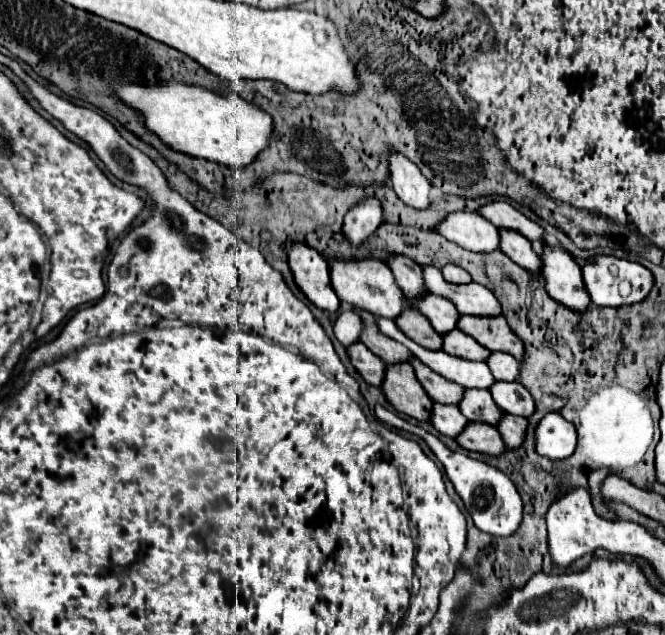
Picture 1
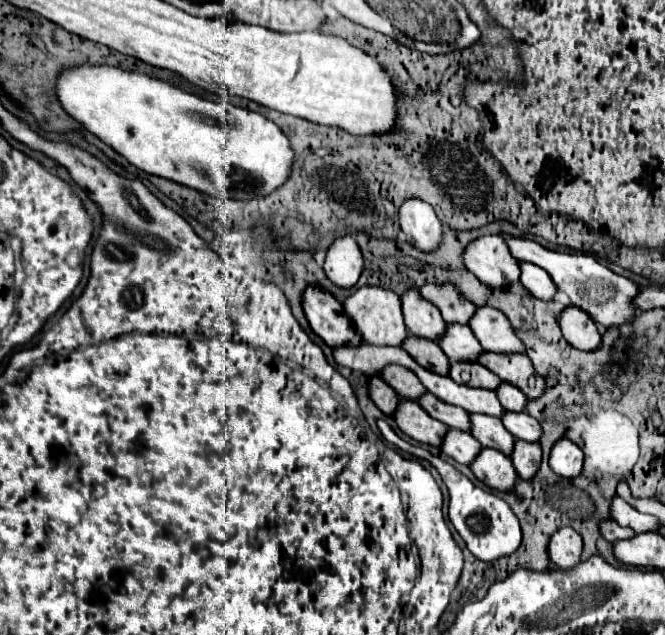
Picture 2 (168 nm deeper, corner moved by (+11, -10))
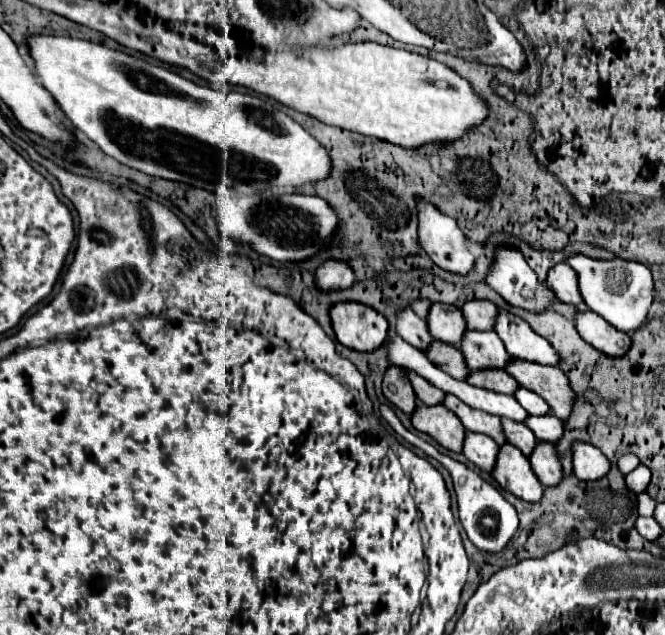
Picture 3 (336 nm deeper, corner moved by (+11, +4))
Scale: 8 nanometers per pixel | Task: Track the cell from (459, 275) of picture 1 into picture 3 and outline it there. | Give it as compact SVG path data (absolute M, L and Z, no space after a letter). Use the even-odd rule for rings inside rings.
M477 300L477 302L465 304L461 308L461 312L465 314L469 330L485 332L485 330L493 330L495 328L495 320L497 320L497 312L499 310L489 300Z

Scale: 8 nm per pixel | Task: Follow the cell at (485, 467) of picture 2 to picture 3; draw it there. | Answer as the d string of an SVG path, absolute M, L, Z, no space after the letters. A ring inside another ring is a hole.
M513 444L501 446L493 478L499 482L503 490L515 494L525 502L541 502L543 498L543 486L531 470L527 456L521 454L521 450Z

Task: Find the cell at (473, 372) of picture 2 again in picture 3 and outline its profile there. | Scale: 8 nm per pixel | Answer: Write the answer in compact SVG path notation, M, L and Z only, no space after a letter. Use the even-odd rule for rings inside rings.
M485 370L485 374L477 374L471 372L467 378L469 384L491 390L491 392L499 392L499 394L509 394L515 396L519 384L513 376L509 376L505 370Z

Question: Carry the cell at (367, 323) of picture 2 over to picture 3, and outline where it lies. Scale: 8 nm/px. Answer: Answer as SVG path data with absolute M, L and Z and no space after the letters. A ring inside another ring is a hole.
M405 310L405 314L397 318L397 334L411 346L419 348L421 352L427 352L433 342L427 322L421 320L413 310Z

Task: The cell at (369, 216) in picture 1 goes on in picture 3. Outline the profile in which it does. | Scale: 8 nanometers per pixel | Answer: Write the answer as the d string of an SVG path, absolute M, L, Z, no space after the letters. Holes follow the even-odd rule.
M329 260L323 266L317 268L315 272L315 286L321 292L335 292L335 290L345 290L355 282L353 270L345 266L345 262L335 262Z

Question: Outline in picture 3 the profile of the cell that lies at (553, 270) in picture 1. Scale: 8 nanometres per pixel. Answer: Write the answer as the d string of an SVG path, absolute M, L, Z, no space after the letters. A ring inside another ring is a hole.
M579 312L575 318L575 328L585 342L589 342L607 356L621 358L631 348L631 336L619 332L595 312Z

